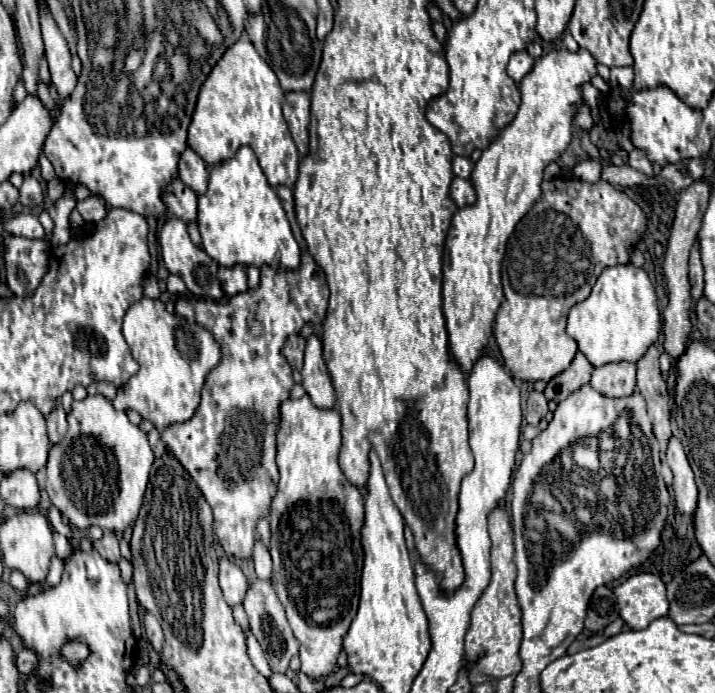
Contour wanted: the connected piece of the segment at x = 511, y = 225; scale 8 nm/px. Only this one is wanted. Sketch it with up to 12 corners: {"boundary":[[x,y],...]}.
{"boundary":[[586,48],[552,50],[476,162],[444,246],[460,368],[488,344],[500,264],[572,140]]}

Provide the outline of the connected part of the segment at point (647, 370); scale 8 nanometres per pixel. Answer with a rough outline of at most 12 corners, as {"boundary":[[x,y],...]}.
{"boundary":[[656,346],[636,362],[638,392],[665,458],[672,436],[668,388]]}

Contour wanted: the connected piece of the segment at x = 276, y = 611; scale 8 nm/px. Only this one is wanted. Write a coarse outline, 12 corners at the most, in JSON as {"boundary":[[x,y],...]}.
{"boundary":[[256,578],[244,610],[272,672],[288,672],[298,642],[270,580]]}

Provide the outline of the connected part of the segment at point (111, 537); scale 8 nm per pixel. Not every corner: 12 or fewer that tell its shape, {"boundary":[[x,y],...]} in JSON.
{"boundary":[[104,532],[94,548],[108,562],[120,560],[118,538],[114,532]]}

